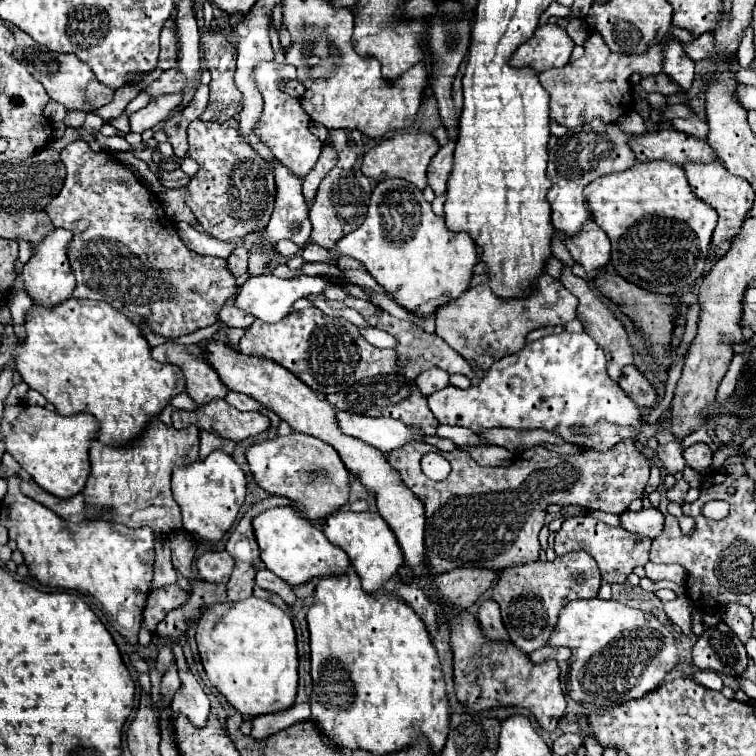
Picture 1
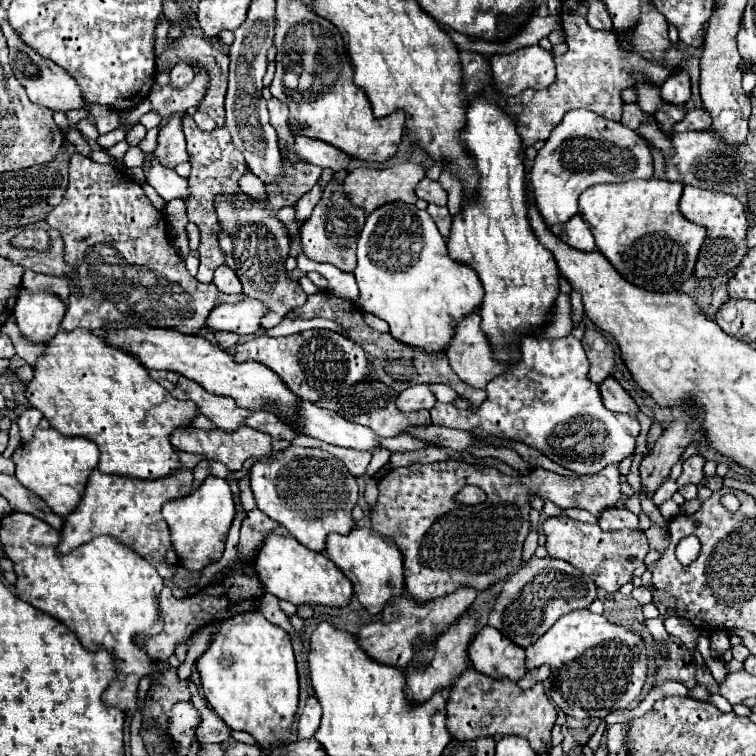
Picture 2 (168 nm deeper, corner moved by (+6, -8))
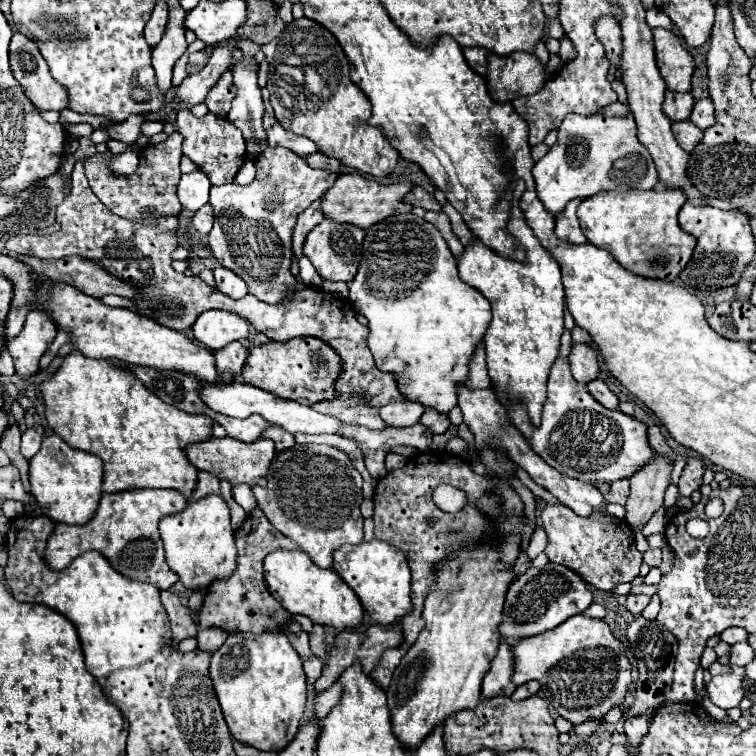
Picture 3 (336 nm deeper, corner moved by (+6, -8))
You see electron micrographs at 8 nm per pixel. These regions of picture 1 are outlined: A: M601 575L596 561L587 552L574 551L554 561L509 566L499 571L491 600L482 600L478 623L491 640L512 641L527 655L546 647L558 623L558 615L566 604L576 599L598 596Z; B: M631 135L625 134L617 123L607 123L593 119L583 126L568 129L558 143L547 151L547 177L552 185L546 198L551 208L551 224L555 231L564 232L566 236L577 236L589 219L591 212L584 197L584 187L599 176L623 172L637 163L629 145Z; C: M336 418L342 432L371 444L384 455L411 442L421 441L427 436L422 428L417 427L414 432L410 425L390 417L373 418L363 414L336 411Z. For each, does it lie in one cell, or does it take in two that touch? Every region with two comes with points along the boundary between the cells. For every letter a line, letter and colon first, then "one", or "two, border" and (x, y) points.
A: two, border (492, 598), (499, 607), (500, 617), (509, 640)
B: one
C: one

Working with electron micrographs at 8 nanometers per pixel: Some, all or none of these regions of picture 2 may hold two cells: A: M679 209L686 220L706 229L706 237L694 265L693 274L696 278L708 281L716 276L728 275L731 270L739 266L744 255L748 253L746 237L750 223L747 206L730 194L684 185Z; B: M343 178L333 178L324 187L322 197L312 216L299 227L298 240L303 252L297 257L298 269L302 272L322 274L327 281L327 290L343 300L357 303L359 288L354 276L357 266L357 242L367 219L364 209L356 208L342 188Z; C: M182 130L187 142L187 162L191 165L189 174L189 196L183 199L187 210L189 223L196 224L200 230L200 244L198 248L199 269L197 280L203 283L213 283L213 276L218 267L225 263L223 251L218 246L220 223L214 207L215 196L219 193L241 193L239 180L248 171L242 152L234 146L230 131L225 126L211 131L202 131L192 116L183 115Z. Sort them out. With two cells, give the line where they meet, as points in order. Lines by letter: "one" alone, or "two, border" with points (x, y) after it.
A: one
B: two, border (302, 253), (317, 262), (331, 263), (343, 271), (353, 273)
C: one

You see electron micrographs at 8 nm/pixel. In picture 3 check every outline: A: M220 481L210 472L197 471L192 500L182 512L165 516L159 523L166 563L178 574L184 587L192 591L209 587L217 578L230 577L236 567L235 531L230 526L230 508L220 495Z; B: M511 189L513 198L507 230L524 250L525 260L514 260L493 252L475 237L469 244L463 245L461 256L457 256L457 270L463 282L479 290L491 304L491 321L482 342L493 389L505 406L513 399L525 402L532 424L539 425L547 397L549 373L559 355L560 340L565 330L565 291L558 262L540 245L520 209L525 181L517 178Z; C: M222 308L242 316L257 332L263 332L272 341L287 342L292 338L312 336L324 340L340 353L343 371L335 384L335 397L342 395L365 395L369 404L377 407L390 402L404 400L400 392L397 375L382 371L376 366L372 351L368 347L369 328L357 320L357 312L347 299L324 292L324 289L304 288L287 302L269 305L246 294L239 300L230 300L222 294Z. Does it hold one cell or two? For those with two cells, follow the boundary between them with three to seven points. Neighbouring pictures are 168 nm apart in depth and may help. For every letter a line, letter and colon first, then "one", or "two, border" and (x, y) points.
A: two, border (219, 495), (217, 493), (209, 493), (199, 499), (192, 499)
B: one
C: one

